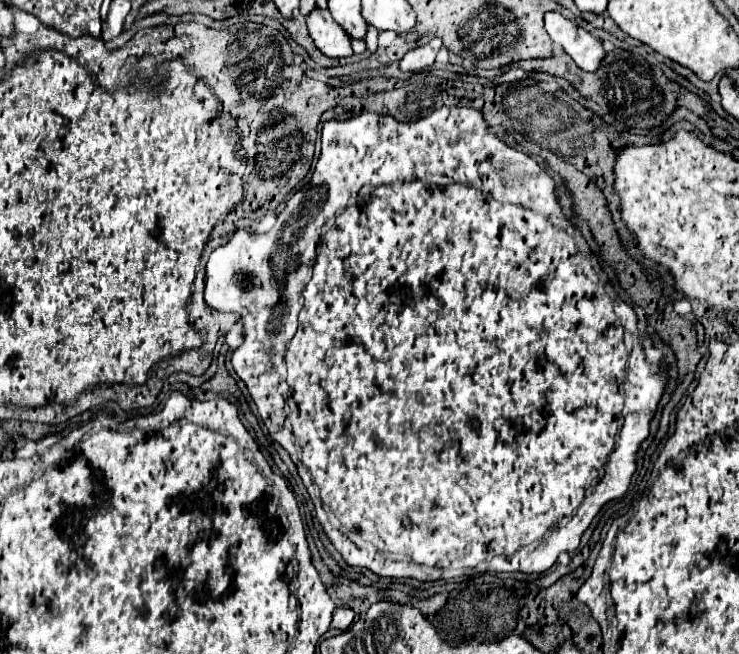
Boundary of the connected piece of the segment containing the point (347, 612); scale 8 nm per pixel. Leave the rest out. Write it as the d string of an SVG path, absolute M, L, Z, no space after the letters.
M338 607L334 609L334 617L332 617L332 627L338 629L338 631L346 631L354 621L354 611L352 609L344 609L344 607Z

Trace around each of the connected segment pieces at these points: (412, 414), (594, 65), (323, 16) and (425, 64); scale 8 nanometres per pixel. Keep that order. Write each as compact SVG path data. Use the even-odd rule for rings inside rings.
M440 107L428 117L412 123L400 123L390 115L362 113L346 121L324 123L322 153L314 175L310 183L296 191L296 195L288 201L272 231L266 235L236 231L226 245L212 251L206 265L204 301L216 311L240 313L244 323L244 343L232 353L232 367L246 383L270 437L290 453L316 507L316 517L344 561L352 567L366 567L378 577L461 582L468 575L484 574L478 573L476 567L480 563L490 563L496 557L504 559L502 571L508 573L548 571L562 551L576 551L582 533L588 529L598 511L608 501L620 499L636 473L636 453L642 441L650 435L650 421L668 383L668 365L650 365L646 361L643 346L638 340L638 319L633 307L618 298L611 284L606 283L604 289L594 265L596 261L586 239L562 213L552 175L546 173L536 159L512 149L498 135L490 133L482 111L472 107ZM364 185L378 187L374 189L374 197L360 195ZM330 215L336 215L336 223L330 229L324 229L322 223ZM616 314L621 319L633 319L633 328L629 331L634 336L634 349L630 351L628 373L628 351L622 337L624 325ZM624 395L626 417L622 419ZM286 401L290 425L286 421ZM602 467L604 477L590 491L590 497L586 497L586 491L598 479Z
M546 13L544 17L544 27L550 39L560 45L572 59L574 63L584 69L584 71L596 71L606 57L606 51L602 47L602 41L592 37L588 31L578 27L574 21L562 17L560 13Z
M314 9L306 19L308 19L310 37L314 39L316 47L326 57L350 57L354 53L352 45L350 45L350 37L332 19L332 15L328 11Z
M432 39L422 47L416 47L404 55L400 61L400 71L404 73L420 73L428 69L436 61L436 53L442 47L442 39Z

